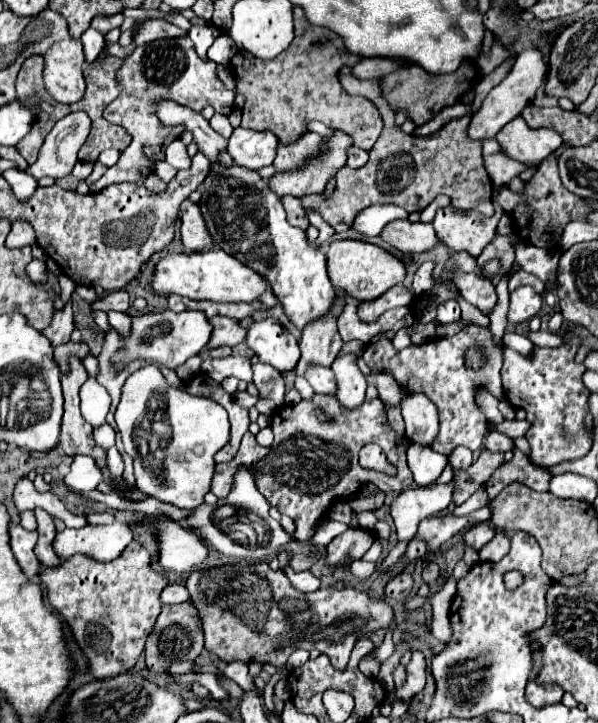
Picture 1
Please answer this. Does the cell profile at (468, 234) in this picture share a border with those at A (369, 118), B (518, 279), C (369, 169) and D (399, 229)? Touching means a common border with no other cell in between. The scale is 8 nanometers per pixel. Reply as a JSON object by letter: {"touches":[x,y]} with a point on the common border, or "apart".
{"A":"apart","B":"apart","C":{"touches":[476,209]},"D":{"touches":[436,234]}}

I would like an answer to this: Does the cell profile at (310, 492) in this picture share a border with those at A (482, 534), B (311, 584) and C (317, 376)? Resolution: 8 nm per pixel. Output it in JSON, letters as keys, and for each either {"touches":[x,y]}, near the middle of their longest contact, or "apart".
{"A":"apart","B":"apart","C":{"touches":[324,393]}}

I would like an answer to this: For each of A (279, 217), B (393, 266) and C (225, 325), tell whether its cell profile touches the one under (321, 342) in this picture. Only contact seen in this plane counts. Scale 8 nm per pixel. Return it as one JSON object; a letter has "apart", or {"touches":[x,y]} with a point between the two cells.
{"A":{"touches":[322,315]},"B":{"touches":[342,290]},"C":"apart"}

